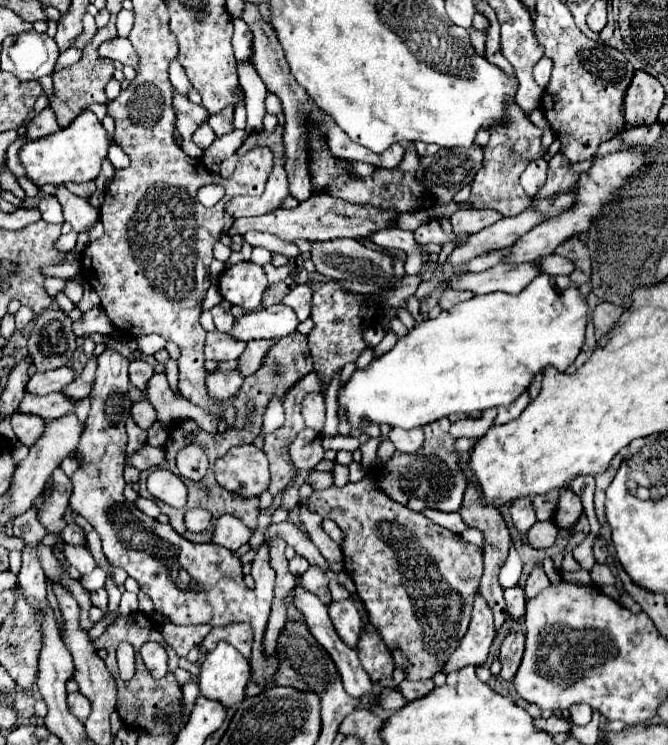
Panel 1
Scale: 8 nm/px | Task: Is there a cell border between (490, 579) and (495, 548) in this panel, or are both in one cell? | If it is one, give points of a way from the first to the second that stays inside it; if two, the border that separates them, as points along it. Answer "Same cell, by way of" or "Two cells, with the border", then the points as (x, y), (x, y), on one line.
Same cell, by way of (491, 564)

